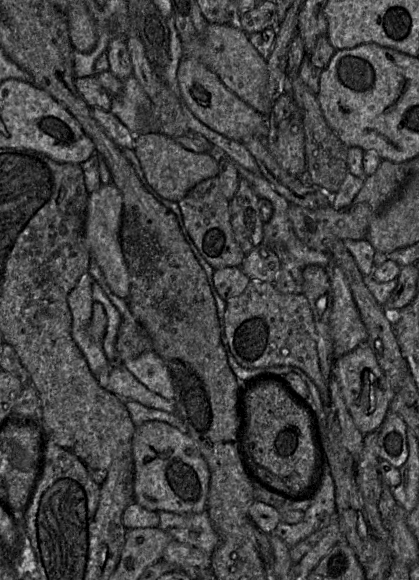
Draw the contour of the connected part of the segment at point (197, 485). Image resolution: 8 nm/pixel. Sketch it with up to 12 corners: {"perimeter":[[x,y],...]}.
{"perimeter":[[147,421],[132,437],[134,501],[206,510],[210,472],[188,434]]}

